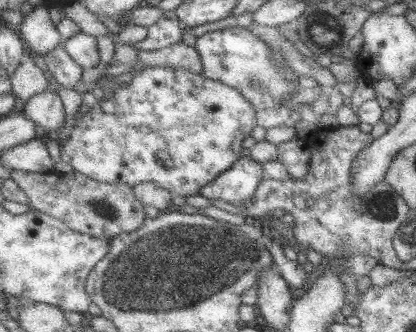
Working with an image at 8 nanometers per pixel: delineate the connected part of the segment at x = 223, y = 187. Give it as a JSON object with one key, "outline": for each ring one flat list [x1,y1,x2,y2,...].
{"outline":[[243,157,236,165,202,188,201,195,208,200,219,199,243,205,252,200,265,177,263,163,258,163,251,157]]}

